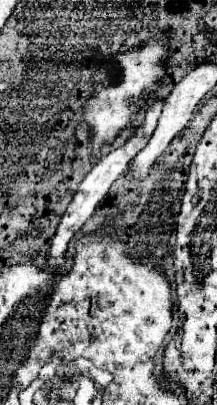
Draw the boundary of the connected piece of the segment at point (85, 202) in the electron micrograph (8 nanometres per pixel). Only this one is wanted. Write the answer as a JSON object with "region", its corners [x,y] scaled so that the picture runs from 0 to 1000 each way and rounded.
{"region":[[[714,247],[714,252],[668,272],[668,296],[659,296],[659,306],[613,321],[613,331],[594,336],[594,346],[585,346],[567,360],[521,365],[521,370],[512,370],[493,385],[475,385],[465,395],[447,395],[447,400],[429,405],[429,415],[410,420],[410,430],[382,440],[382,449],[364,454],[364,464],[355,464],[355,474],[346,474],[346,484],[336,484],[336,499],[318,504],[309,523],[300,523],[290,538],[281,538],[281,553],[272,553],[272,563],[263,563],[263,578],[253,578],[244,593],[235,593],[235,617],[226,617],[226,652],[235,652],[235,657],[281,657],[281,652],[300,647],[300,617],[309,617],[318,593],[327,593],[327,588],[346,583],[346,573],[401,548],[401,538],[419,538],[419,528],[438,523],[438,514],[456,509],[456,499],[484,489],[484,479],[493,479],[493,469],[512,464],[512,454],[585,420],[594,400],[631,385],[631,375],[668,365],[668,356],[687,351],[687,341],[696,341],[714,311],[724,311],[742,267],[751,267],[751,247]]]}

